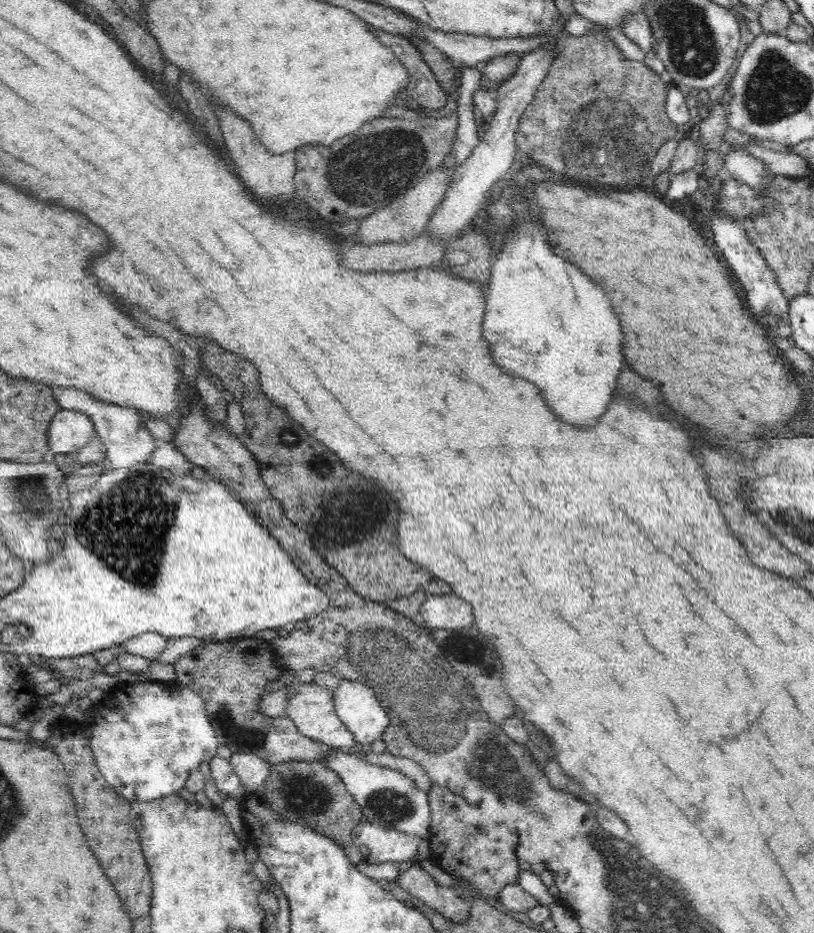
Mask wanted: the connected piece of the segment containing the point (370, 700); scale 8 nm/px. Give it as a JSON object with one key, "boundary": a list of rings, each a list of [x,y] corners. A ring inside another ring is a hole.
{"boundary":[[[342,680],[333,692],[333,703],[336,714],[354,735],[356,743],[380,740],[389,725],[387,712],[372,688],[360,682]]]}

